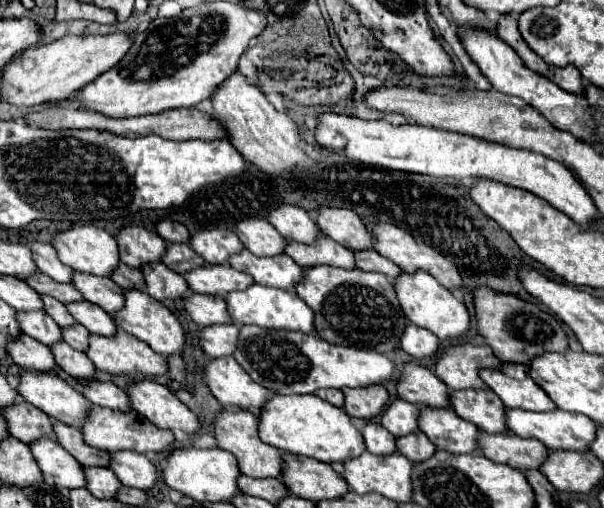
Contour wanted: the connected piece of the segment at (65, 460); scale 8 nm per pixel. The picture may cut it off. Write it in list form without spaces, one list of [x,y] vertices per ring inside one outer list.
[[[37,440],[31,444],[31,452],[39,462],[43,474],[53,480],[59,488],[87,488],[85,470],[59,442],[55,440]]]

